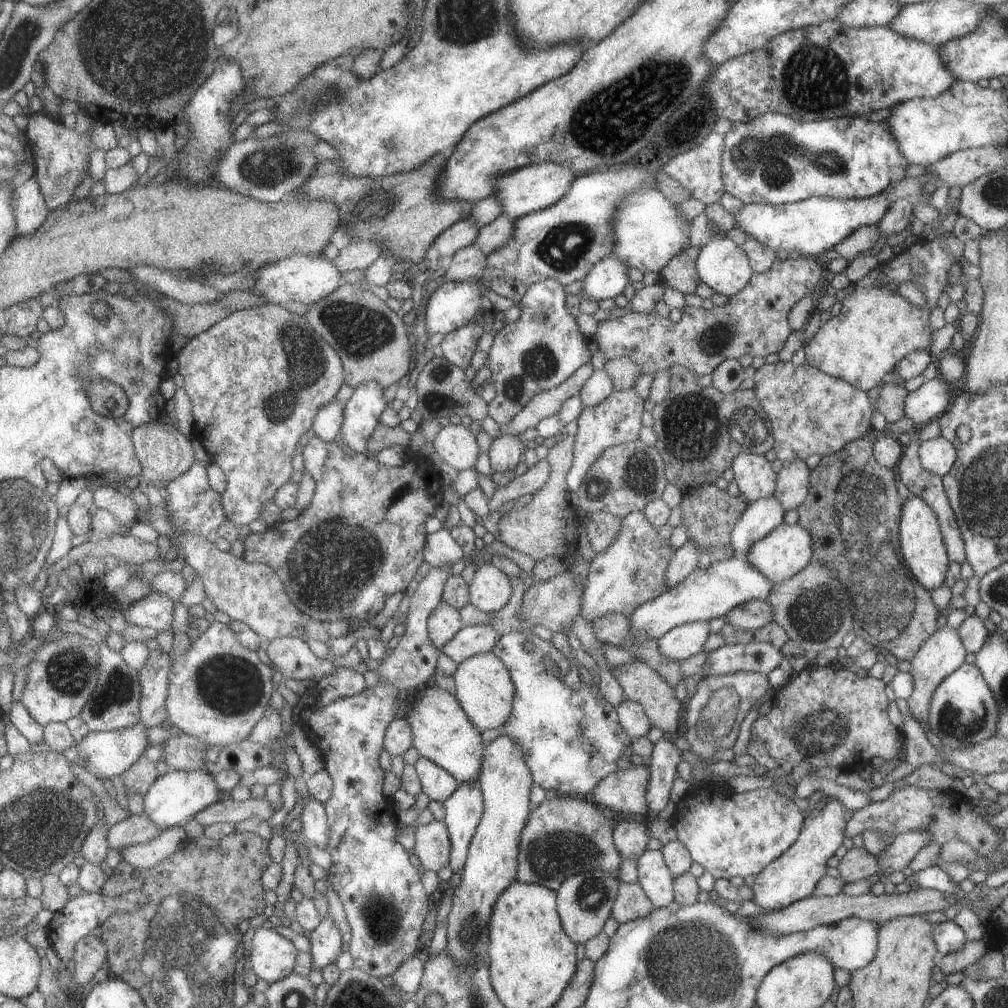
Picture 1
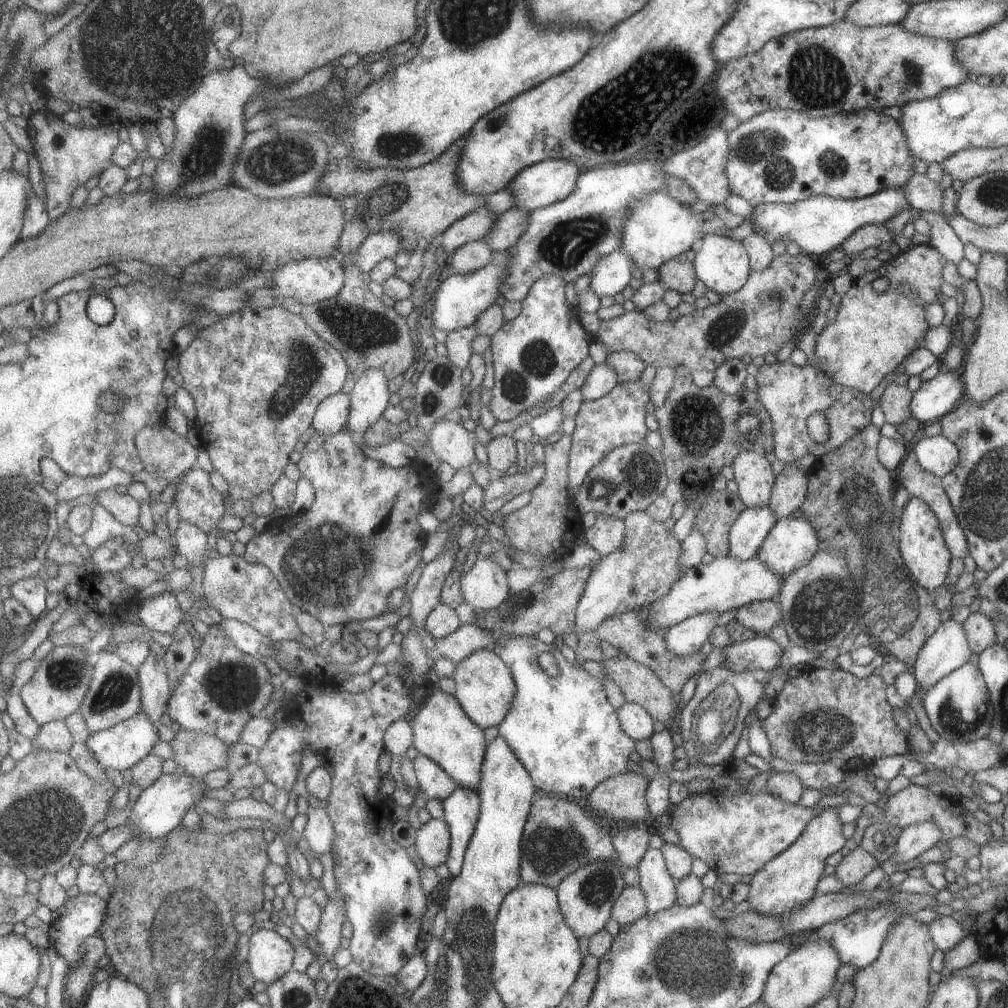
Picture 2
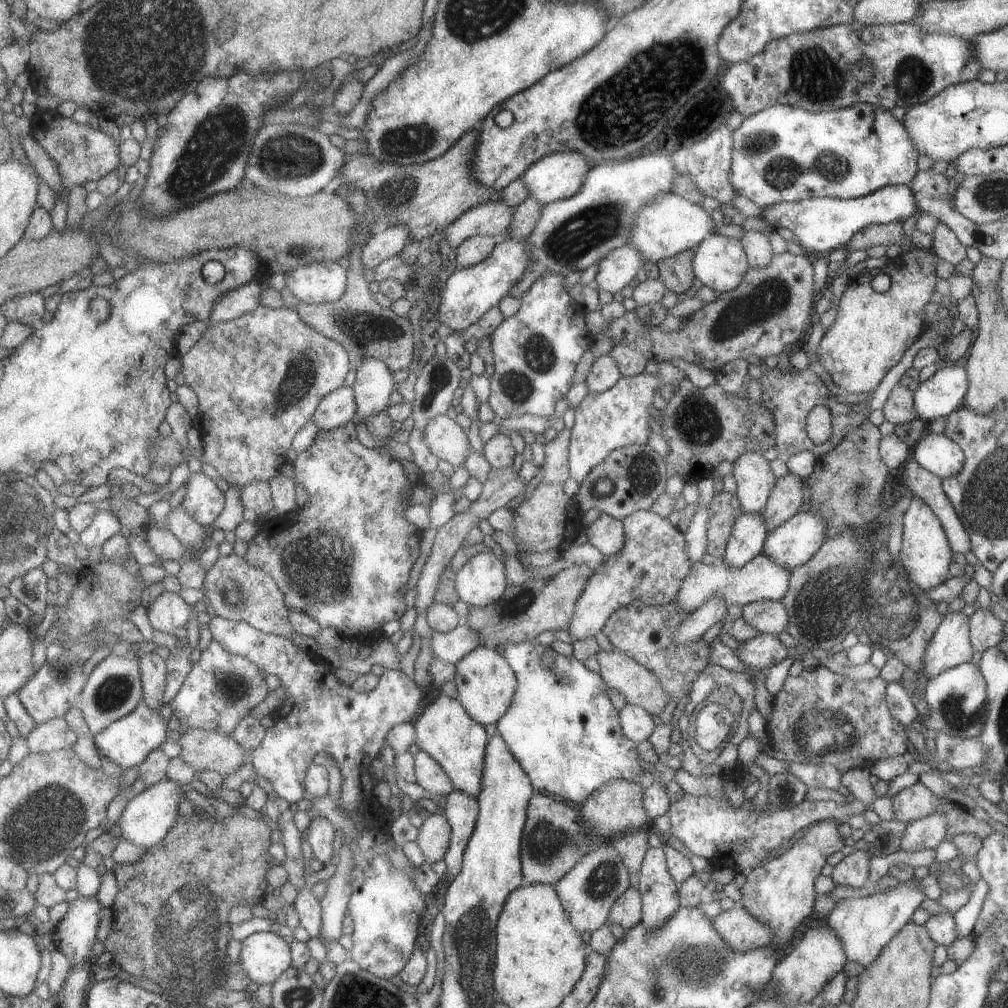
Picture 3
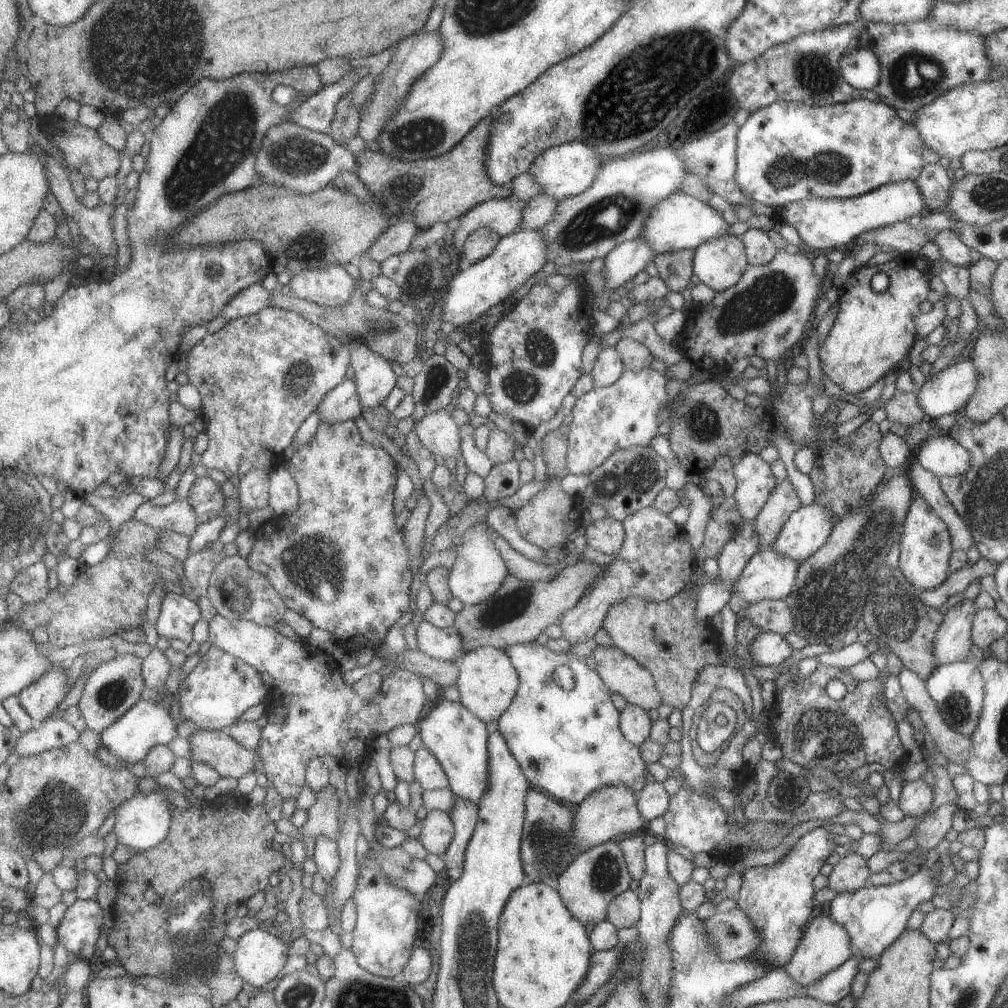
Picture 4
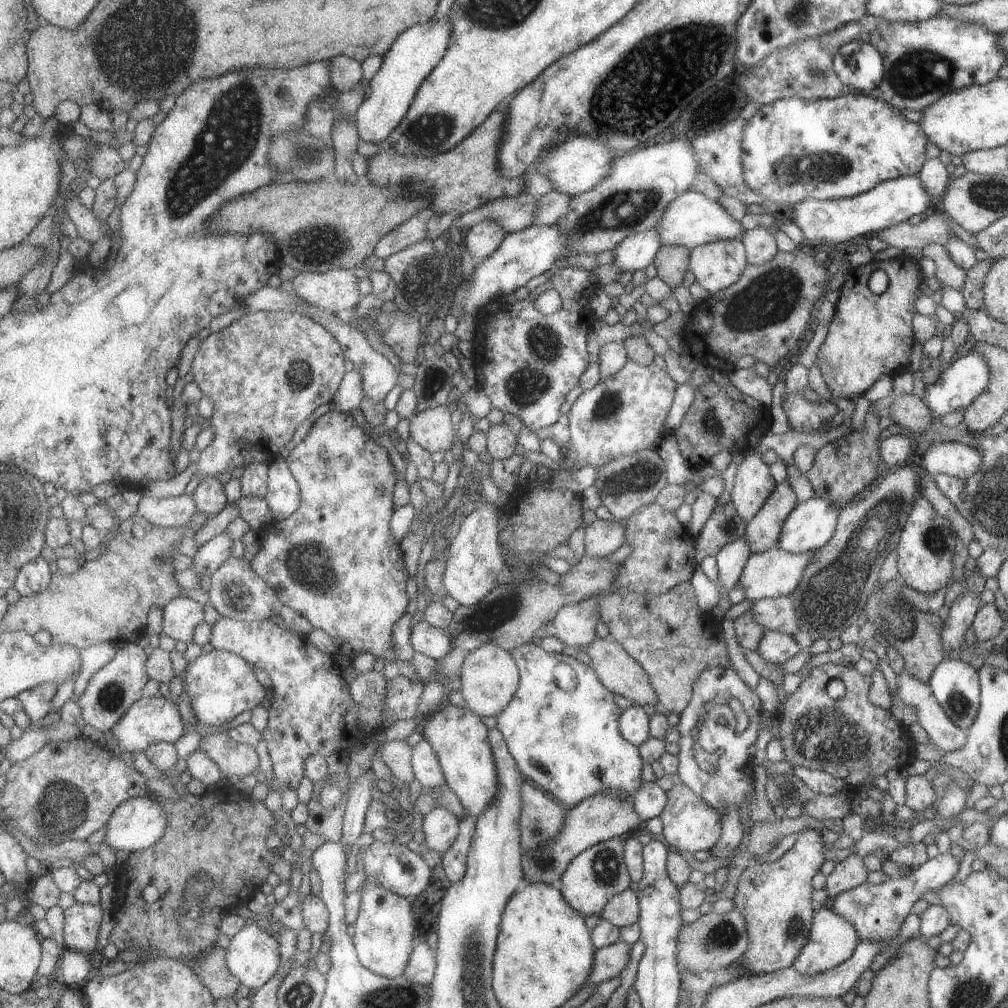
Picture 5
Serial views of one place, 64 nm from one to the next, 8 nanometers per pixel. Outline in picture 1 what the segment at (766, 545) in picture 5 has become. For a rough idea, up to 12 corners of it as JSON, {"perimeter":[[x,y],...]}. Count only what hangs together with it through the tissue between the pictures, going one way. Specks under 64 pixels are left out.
{"perimeter":[[804,460],[781,462],[773,498],[784,513],[807,497]]}

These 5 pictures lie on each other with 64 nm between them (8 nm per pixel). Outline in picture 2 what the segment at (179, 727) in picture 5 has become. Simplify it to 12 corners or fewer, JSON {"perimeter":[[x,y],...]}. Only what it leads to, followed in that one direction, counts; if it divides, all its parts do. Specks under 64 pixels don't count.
{"perimeter":[[141,710],[93,733],[103,770],[128,771],[152,754],[157,725]]}

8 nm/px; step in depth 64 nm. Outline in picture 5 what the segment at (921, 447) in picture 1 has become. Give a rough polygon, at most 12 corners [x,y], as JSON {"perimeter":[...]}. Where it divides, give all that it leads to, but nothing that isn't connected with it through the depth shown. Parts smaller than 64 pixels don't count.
{"perimeter":[[953,441],[920,457],[929,475],[965,479],[983,462],[977,449]]}

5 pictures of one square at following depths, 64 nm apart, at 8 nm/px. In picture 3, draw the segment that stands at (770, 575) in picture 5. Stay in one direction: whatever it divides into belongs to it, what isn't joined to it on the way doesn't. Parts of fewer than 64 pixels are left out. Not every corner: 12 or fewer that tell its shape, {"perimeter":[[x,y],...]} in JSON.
{"perimeter":[[760,553],[739,568],[691,563],[673,602],[781,601],[791,569]]}

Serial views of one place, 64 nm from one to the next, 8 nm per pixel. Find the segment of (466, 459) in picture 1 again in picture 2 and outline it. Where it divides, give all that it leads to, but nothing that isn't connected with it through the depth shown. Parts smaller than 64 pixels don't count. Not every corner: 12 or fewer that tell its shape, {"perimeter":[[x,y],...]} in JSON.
{"perimeter":[[442,419],[427,436],[441,462],[475,461],[474,432]]}

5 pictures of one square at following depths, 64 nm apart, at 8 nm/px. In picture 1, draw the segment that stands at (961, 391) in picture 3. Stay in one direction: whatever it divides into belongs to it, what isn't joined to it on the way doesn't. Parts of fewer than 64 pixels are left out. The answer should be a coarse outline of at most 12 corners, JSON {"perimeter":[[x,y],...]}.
{"perimeter":[[941,375],[908,392],[903,414],[928,423],[950,406]]}

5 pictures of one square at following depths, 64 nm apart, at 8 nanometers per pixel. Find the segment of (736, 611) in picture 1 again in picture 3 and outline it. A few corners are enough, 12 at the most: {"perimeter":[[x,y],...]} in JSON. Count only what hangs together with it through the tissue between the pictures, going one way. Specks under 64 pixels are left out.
{"perimeter":[[761,599],[741,607],[741,617],[759,633],[787,628],[780,601]]}

